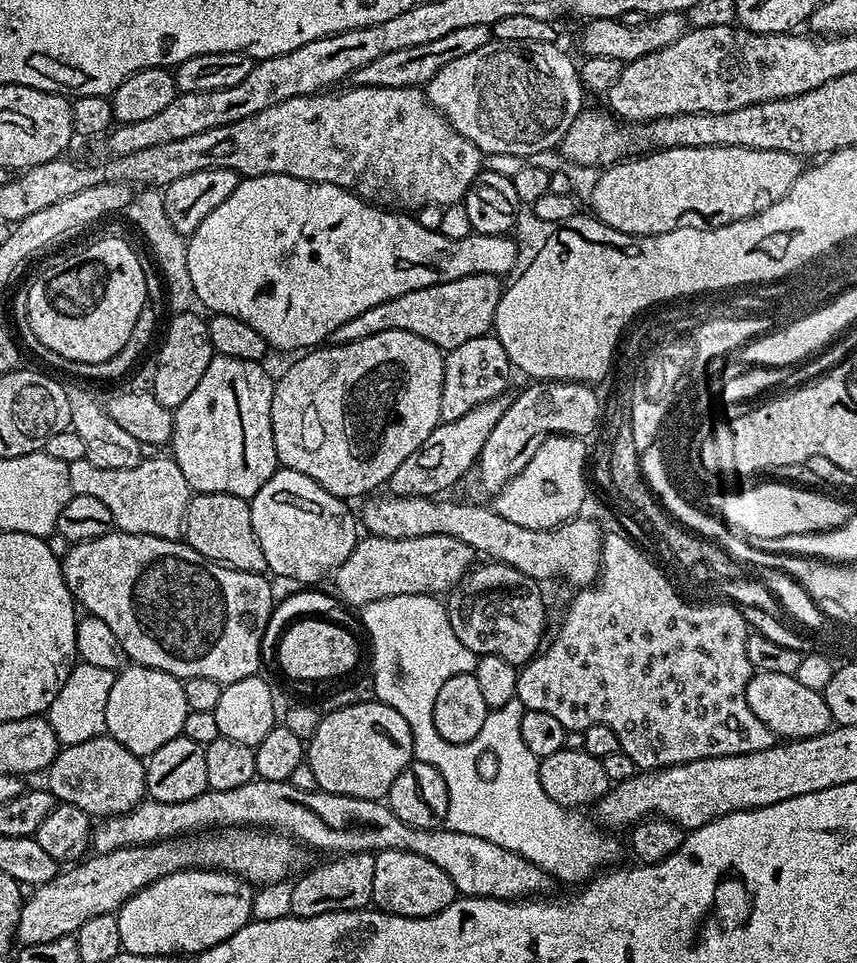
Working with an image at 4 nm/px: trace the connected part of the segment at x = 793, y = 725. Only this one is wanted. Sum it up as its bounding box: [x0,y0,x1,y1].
[746,672,834,741]

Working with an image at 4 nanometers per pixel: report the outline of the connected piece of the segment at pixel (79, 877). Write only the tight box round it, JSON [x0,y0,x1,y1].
[16,828,309,945]

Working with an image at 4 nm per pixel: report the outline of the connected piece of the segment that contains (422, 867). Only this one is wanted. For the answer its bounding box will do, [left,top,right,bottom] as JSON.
[372,850,457,918]

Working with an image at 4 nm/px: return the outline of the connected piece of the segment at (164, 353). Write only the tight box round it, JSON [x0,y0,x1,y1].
[150,312,213,409]

